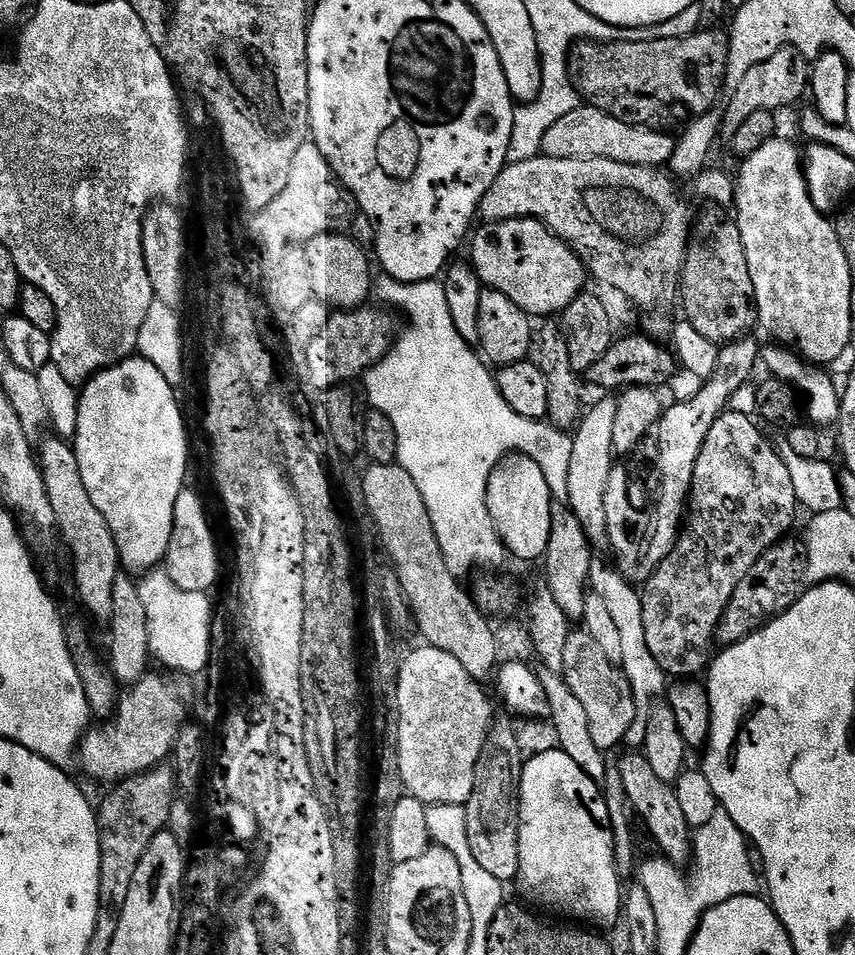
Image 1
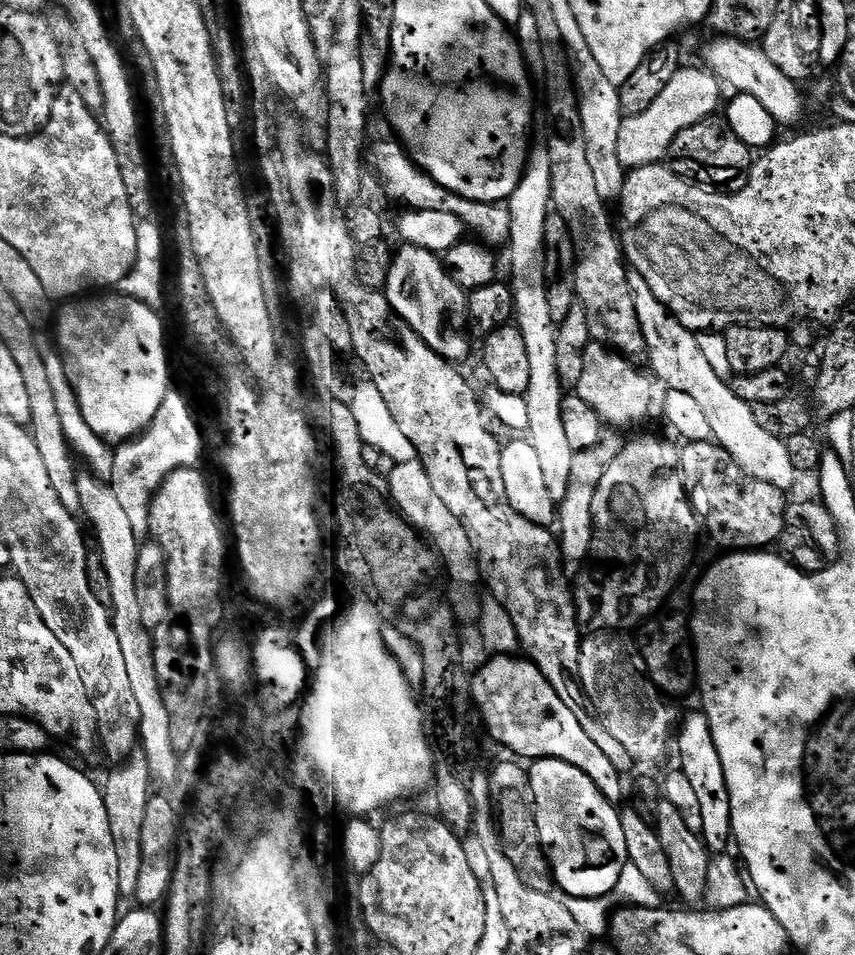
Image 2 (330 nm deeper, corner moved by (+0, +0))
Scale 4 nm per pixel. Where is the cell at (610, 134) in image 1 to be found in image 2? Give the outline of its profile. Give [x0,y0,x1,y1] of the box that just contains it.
[618,67,722,170]

